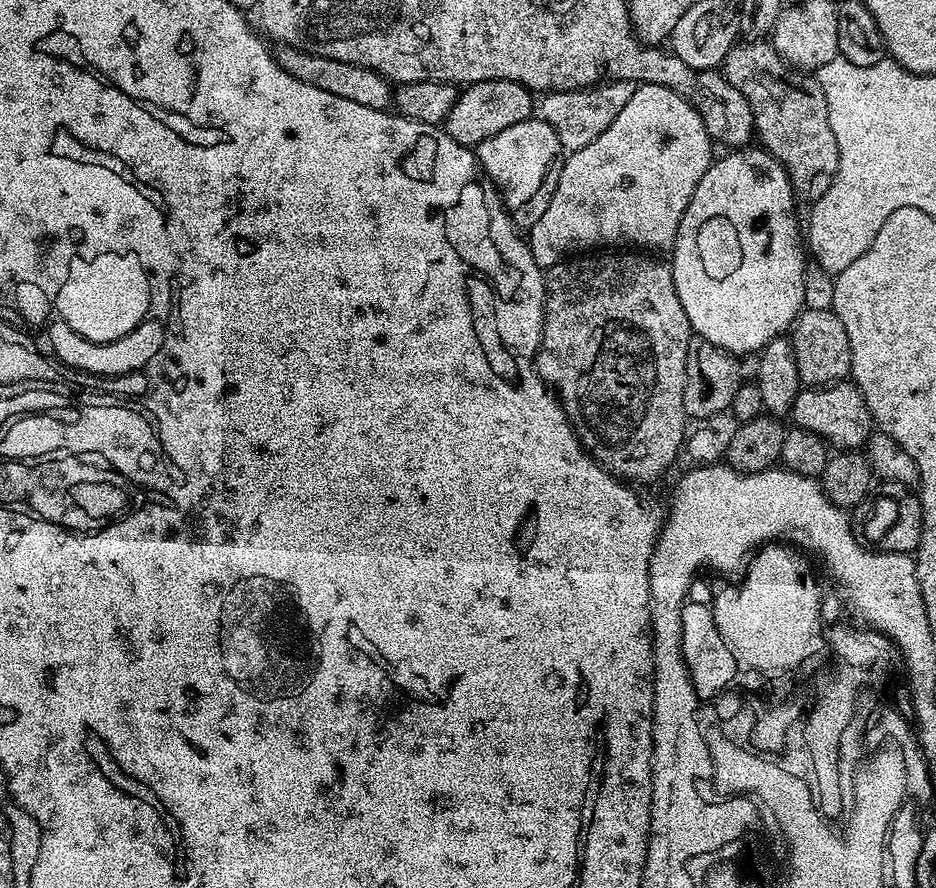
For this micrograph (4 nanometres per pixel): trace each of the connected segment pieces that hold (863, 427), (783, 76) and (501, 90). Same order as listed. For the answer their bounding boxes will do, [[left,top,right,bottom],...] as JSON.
[[790,382,874,450],[722,40,840,202],[442,80,534,148]]

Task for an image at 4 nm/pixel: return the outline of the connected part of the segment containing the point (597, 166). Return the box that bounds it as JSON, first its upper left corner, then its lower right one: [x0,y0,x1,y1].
[526,85,714,270]

